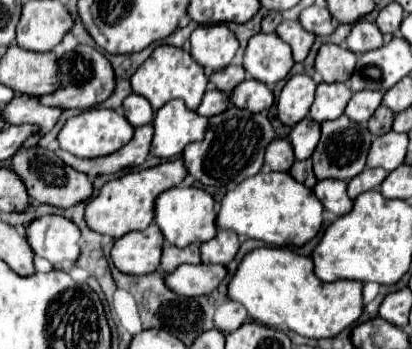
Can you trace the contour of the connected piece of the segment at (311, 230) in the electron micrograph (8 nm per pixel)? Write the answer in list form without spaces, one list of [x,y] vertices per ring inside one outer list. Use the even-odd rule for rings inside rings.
[[[259,172],[223,196],[215,224],[217,228],[233,230],[239,236],[263,240],[269,246],[303,246],[305,242],[317,236],[323,222],[321,214],[323,214],[323,204],[315,198],[315,194],[307,186],[291,178],[287,172]]]

